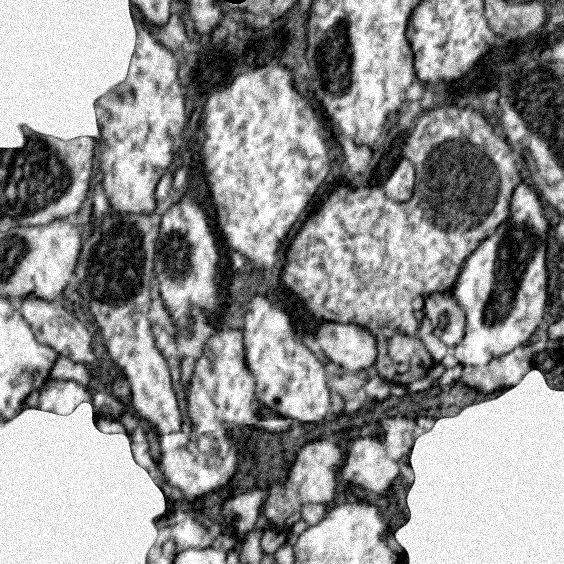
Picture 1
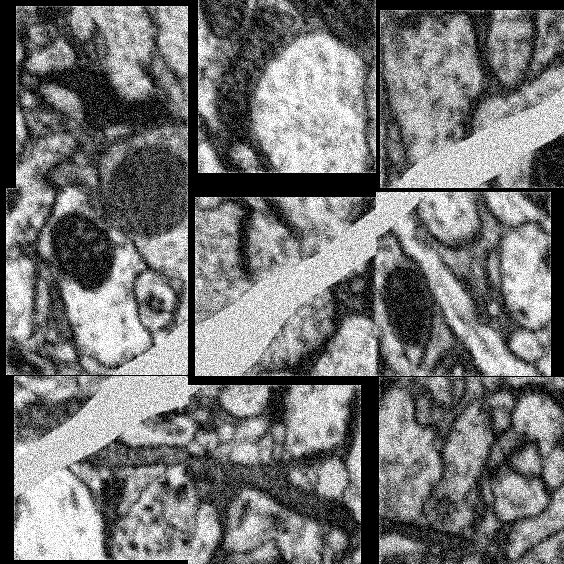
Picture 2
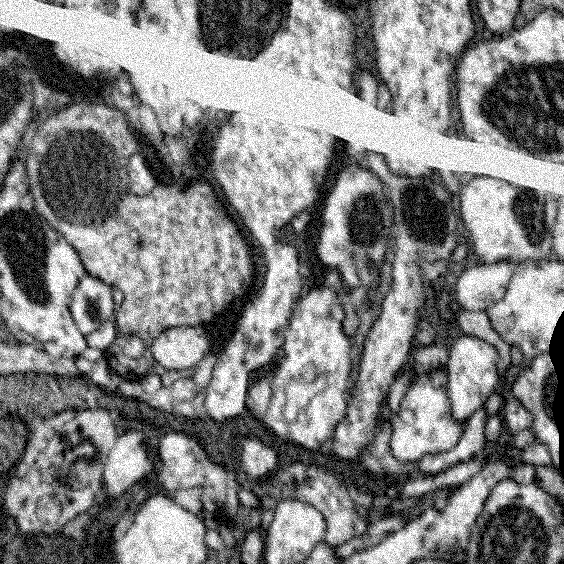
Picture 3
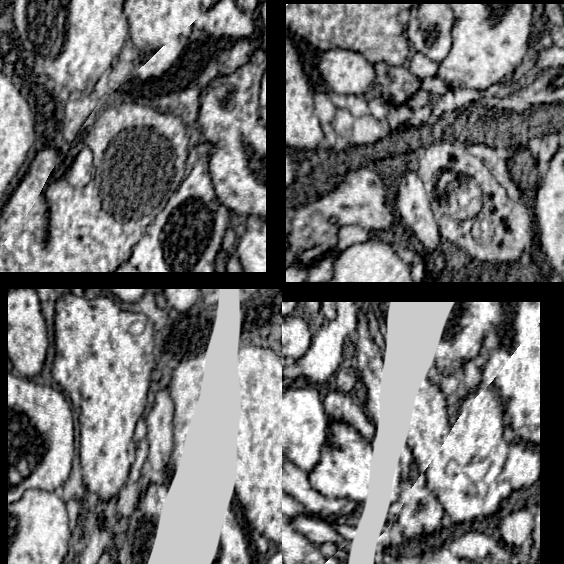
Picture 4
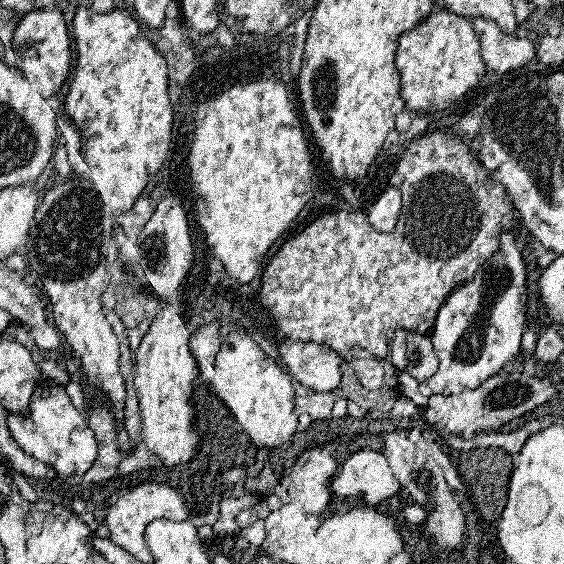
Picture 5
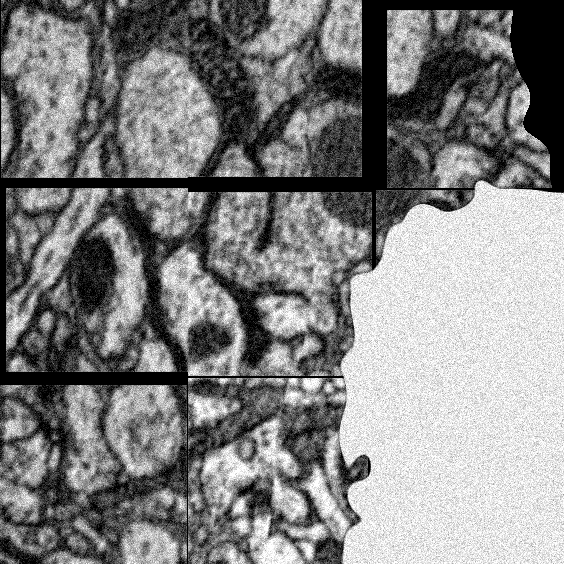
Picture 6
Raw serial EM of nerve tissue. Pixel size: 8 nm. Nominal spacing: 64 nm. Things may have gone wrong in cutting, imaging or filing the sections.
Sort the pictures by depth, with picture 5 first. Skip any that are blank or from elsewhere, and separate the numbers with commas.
5, 1, 3, 4, 2, 6

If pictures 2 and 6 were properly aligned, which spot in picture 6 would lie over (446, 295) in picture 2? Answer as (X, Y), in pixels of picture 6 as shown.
(56, 255)

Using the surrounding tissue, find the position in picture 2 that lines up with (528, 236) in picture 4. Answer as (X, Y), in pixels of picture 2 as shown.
(121, 552)

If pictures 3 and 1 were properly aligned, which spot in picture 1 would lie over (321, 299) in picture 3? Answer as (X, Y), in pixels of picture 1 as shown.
(220, 352)

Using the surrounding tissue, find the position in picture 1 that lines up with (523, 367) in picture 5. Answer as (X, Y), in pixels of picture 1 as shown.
(550, 332)

